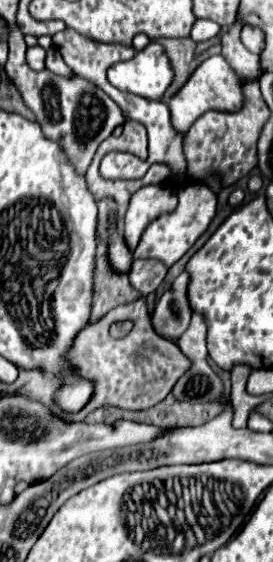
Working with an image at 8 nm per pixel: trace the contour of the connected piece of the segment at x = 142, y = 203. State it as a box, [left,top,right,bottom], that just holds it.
[124,187,178,251]

